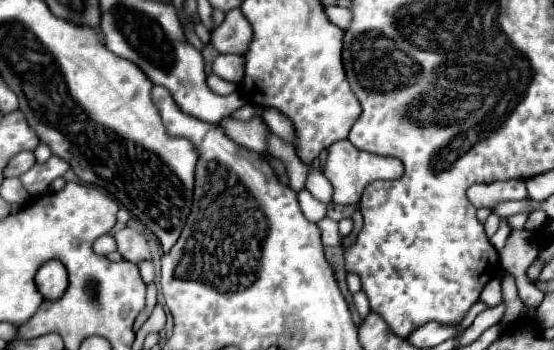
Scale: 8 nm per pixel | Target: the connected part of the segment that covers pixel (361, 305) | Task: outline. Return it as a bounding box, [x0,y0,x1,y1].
[353,291,369,319]

